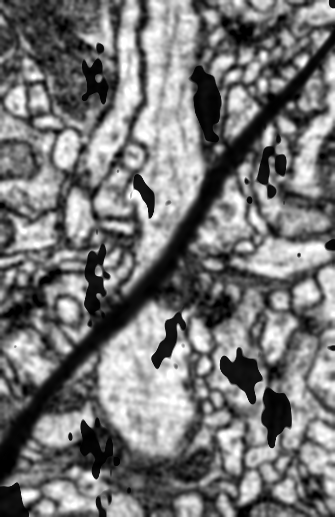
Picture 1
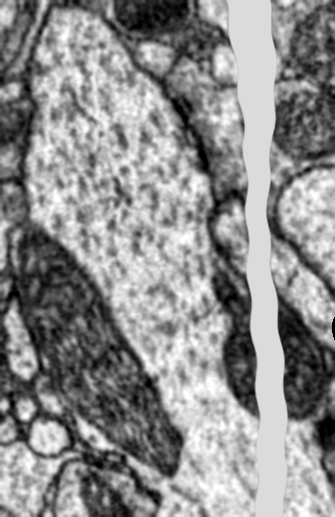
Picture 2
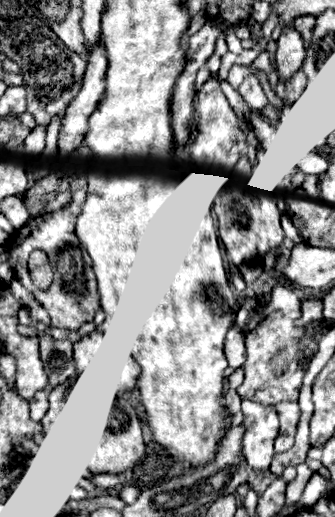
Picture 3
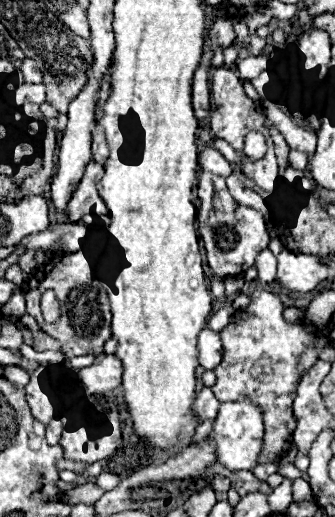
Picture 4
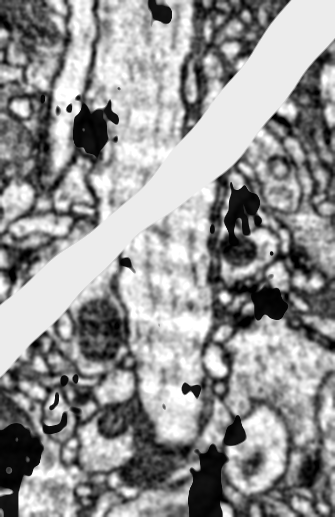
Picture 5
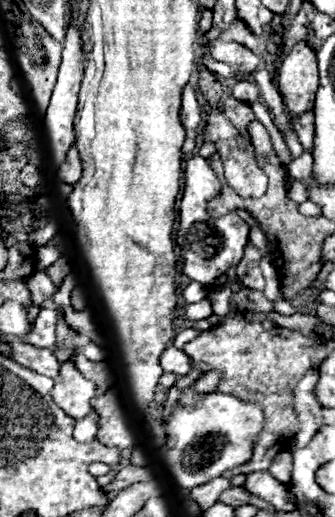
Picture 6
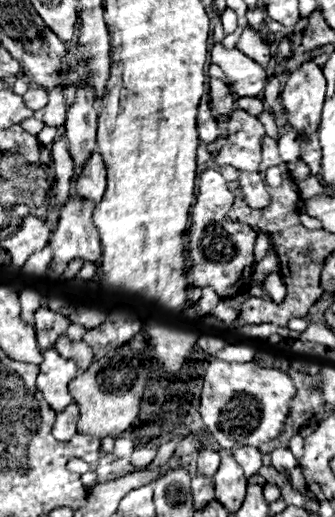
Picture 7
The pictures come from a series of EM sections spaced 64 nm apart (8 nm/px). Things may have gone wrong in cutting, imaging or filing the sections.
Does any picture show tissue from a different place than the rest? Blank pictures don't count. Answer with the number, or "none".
2

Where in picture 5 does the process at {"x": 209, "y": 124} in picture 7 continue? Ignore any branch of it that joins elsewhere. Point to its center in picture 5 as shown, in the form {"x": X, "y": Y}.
{"x": 192, "y": 84}

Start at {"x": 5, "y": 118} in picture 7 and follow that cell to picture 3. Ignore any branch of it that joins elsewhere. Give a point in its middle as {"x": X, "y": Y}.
{"x": 15, "y": 101}

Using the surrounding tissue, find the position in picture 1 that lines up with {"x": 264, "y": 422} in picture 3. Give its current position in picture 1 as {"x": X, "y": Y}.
{"x": 236, "y": 418}

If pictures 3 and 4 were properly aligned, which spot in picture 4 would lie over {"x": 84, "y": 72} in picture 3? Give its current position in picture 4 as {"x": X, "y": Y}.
{"x": 99, "y": 61}

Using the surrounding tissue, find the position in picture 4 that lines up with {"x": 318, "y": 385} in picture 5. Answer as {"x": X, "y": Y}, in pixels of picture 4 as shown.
{"x": 305, "y": 372}

